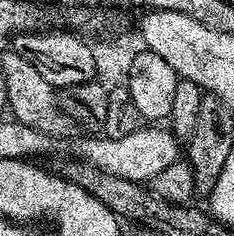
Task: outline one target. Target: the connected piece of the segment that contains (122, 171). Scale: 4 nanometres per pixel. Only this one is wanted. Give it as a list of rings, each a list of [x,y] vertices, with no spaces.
[[[143,126],[130,133],[129,136],[123,136],[122,138],[83,136],[87,138],[75,141],[73,144],[74,150],[72,151],[88,167],[95,167],[115,178],[122,177],[122,181],[126,183],[146,183],[162,169],[177,162],[181,156],[181,146],[177,137],[170,129],[159,127],[163,126]]]

